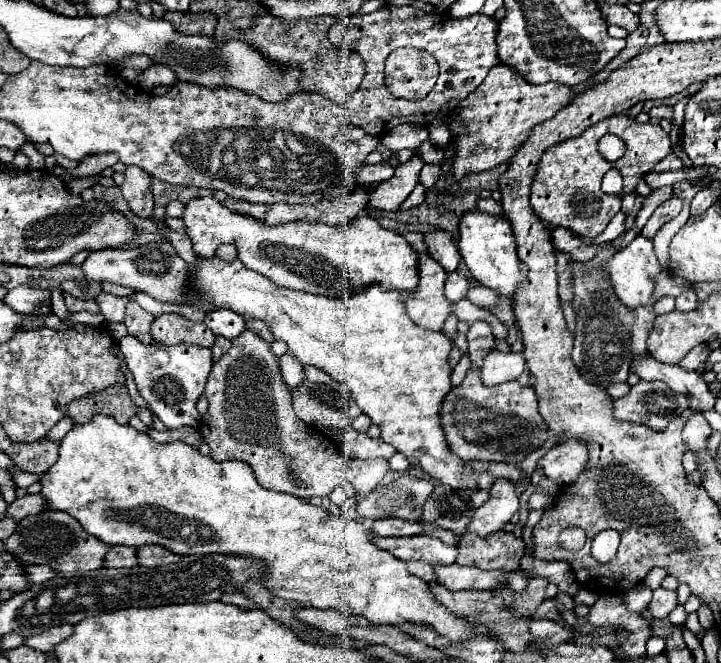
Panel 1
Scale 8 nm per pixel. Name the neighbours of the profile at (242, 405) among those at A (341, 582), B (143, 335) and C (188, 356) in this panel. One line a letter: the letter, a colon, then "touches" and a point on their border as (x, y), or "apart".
A: touches (255, 477)
B: apart
C: touches (207, 378)

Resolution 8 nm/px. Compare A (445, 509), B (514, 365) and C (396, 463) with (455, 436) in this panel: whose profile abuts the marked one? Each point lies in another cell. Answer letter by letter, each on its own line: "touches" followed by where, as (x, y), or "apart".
A: apart
B: touches (492, 385)
C: apart

